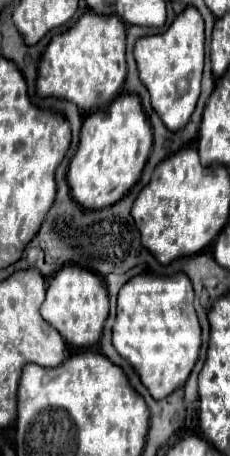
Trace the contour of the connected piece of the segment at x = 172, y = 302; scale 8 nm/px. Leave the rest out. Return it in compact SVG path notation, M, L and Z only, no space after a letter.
M141 274L129 280L119 292L113 346L135 368L141 384L155 400L163 400L181 388L199 358L201 326L193 300L193 286L185 274Z

